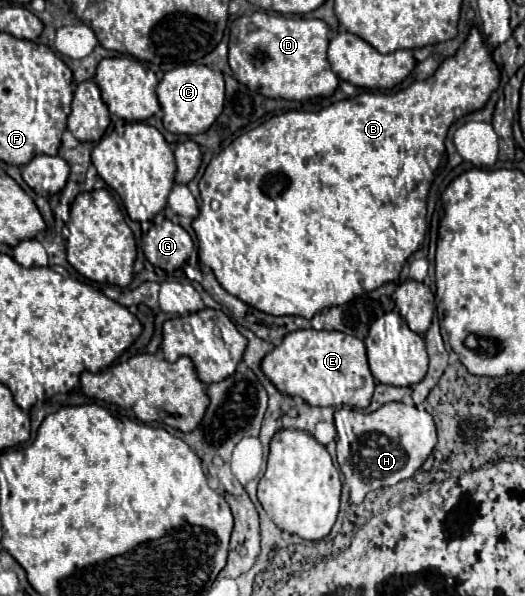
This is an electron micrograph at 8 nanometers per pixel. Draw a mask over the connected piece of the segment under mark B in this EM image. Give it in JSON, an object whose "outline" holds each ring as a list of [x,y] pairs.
{"outline":[[[472,26],[468,32],[468,38],[458,48],[458,52],[446,58],[438,66],[436,74],[428,80],[416,80],[408,88],[392,92],[392,94],[362,92],[358,96],[340,100],[320,112],[284,112],[262,122],[258,128],[244,132],[230,146],[226,146],[218,156],[212,158],[212,162],[208,164],[200,180],[202,206],[200,206],[198,218],[192,222],[192,228],[198,236],[200,262],[212,268],[216,280],[224,286],[226,292],[272,316],[312,318],[322,308],[346,304],[360,294],[372,292],[386,282],[398,280],[404,262],[420,248],[426,236],[426,200],[428,200],[434,174],[445,165],[447,160],[445,140],[448,128],[464,114],[484,108],[484,104],[488,102],[490,94],[498,88],[498,84],[500,84],[500,66],[494,62],[492,52],[488,50],[488,44],[484,42],[484,34],[476,26]]]}

